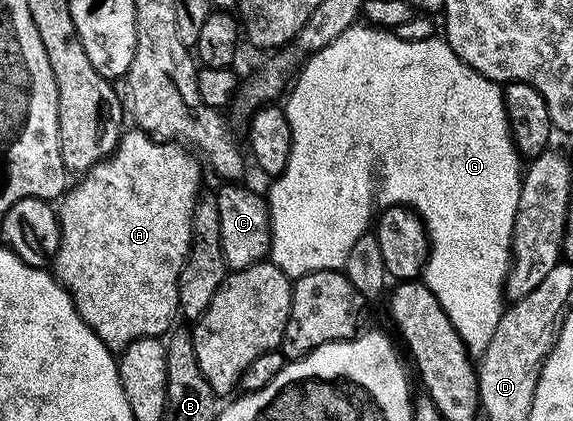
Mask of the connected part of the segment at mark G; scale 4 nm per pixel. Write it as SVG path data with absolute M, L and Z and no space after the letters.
M361 26L348 27L342 35L335 37L335 41L331 41L331 45L312 52L306 58L309 60L306 63L304 60L300 64L288 88L283 106L291 129L291 153L283 173L270 182L273 184L270 185L269 191L267 190L269 228L273 231L268 258L276 267L283 269L283 273L293 281L312 271L335 271L344 268L351 247L370 228L375 215L373 190L377 187L377 195L382 199L382 204L407 207L421 218L425 232L429 234L429 255L425 258L423 281L431 289L431 293L435 293L439 305L443 307L443 313L451 319L455 333L459 333L470 356L479 357L483 349L487 349L491 342L491 333L495 333L495 325L499 325L501 320L505 278L509 272L509 261L513 257L515 209L519 205L519 189L523 174L523 159L513 144L513 134L509 132L509 114L505 112L502 88L467 66L449 48L448 42L440 38L400 39L392 30L382 29L380 26Z

